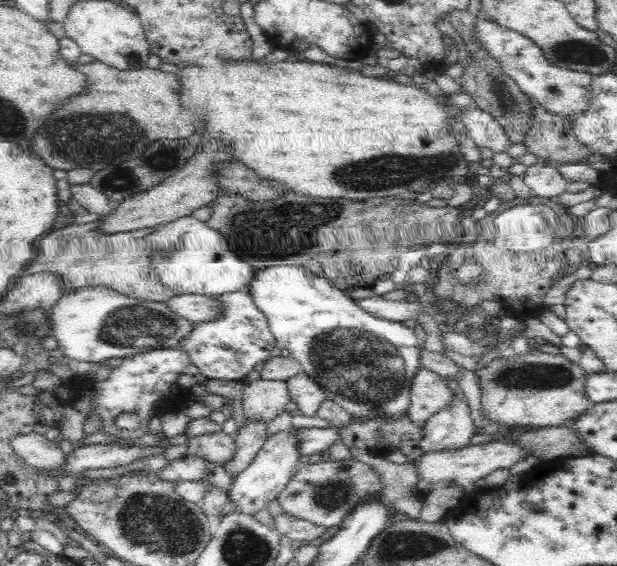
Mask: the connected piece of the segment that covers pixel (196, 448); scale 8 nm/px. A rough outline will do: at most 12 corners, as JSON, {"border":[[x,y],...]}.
{"border":[[222,430],[190,437],[185,456],[222,466],[236,452],[235,438]]}

